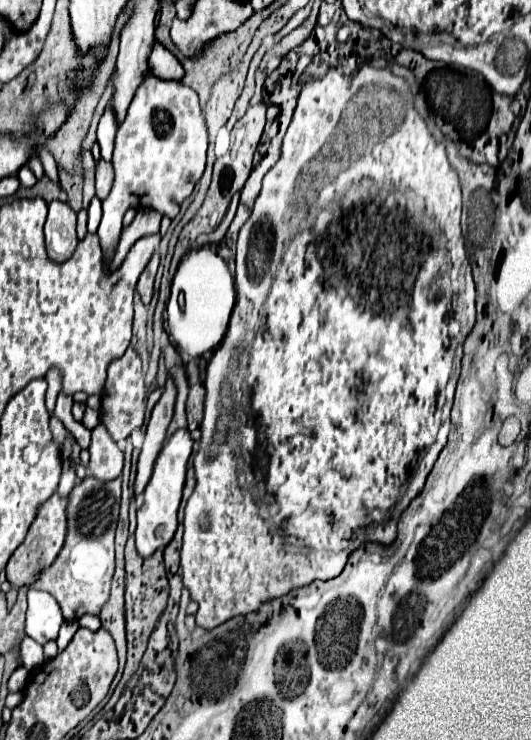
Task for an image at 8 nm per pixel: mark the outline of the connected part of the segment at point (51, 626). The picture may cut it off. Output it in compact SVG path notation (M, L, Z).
M44 590L28 592L28 612L26 612L26 634L36 642L44 644L58 636L58 630L64 622L62 610L52 598L52 594Z

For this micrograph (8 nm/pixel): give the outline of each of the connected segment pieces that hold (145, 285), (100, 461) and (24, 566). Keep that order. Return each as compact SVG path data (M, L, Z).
M154 252L154 256L150 258L150 262L146 264L144 272L138 278L138 292L140 292L140 298L146 306L152 298L152 292L154 292L154 276L156 276L156 270L158 270L158 260L160 260L160 254Z
M98 424L92 430L92 442L90 442L90 464L88 470L92 472L94 478L108 482L120 476L122 464L124 464L124 454L118 448L118 444L112 440L104 424Z
M54 494L52 498L48 498L48 502L44 502L44 506L40 506L38 516L32 522L24 542L10 556L8 566L6 566L8 580L12 582L14 588L20 588L20 586L32 582L36 578L36 574L40 572L40 568L46 568L46 566L50 566L50 562L54 562L56 554L60 552L60 546L64 544L64 536L66 536L66 504L68 504L66 498L60 498L58 494Z

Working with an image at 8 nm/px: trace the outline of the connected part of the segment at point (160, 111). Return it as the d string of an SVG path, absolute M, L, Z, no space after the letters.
M148 74L138 86L116 134L116 148L111 160L116 176L108 198L102 202L104 216L96 232L102 246L102 264L106 274L110 274L110 262L123 229L126 208L152 208L174 218L182 200L192 194L194 184L204 172L206 146L206 124L196 92L178 80L162 80Z

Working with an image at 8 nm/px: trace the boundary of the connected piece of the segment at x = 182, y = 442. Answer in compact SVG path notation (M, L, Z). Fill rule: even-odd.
M180 428L174 434L170 434L154 462L154 470L150 476L150 482L144 490L144 504L138 508L138 528L136 528L136 550L140 556L148 558L158 548L164 548L178 526L178 506L182 498L184 478L186 478L186 466L188 458L192 454L192 438L188 428Z

